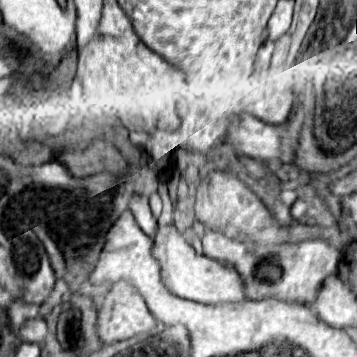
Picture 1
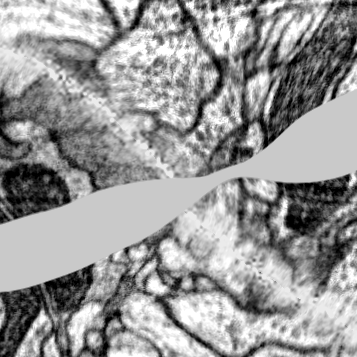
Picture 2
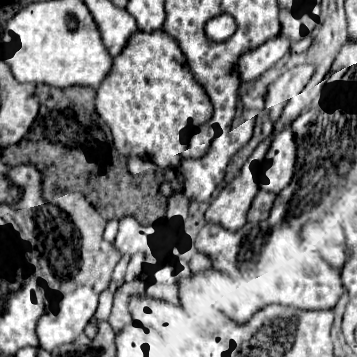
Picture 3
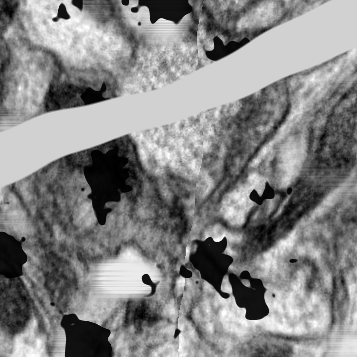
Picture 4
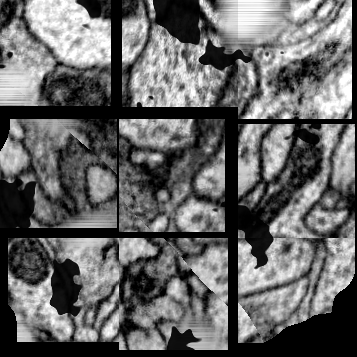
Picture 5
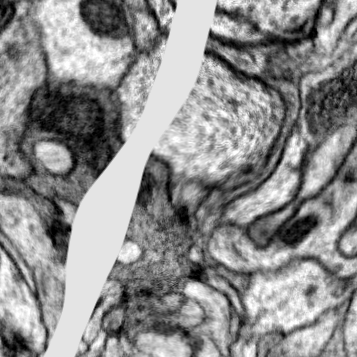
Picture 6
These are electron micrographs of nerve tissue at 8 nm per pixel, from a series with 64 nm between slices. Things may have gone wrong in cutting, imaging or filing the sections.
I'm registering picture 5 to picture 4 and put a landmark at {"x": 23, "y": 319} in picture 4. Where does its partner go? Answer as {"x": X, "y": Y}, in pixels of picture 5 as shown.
{"x": 41, "y": 277}

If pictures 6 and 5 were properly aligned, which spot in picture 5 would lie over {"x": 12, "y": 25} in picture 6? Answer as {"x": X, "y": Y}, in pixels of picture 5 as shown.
{"x": 14, "y": 21}

